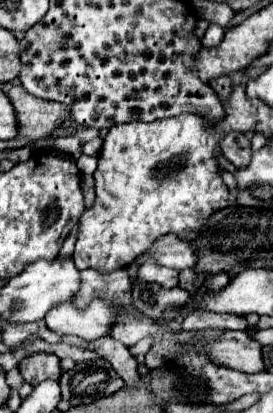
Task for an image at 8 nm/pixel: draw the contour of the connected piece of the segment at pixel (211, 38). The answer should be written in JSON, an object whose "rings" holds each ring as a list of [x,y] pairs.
{"rings":[[[210,25],[208,27],[208,31],[206,31],[206,35],[204,35],[204,39],[202,39],[202,45],[204,47],[214,47],[214,45],[218,45],[220,41],[222,41],[222,27],[218,27],[218,25]]]}

